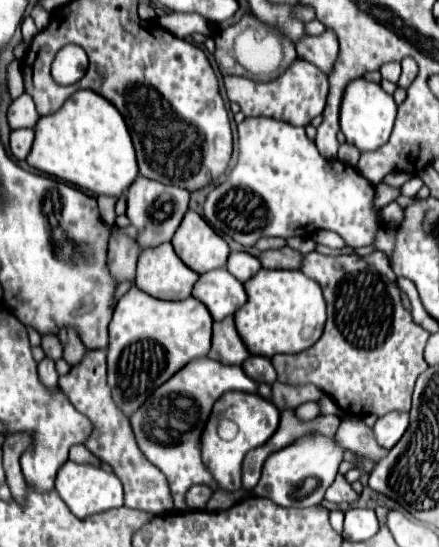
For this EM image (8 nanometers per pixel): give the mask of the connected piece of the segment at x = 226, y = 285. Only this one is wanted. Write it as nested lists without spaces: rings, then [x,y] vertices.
[[[226,268],[212,270],[200,276],[194,284],[192,296],[206,304],[216,322],[224,320],[246,304],[246,292],[242,282],[238,282]]]

